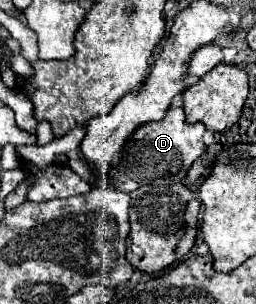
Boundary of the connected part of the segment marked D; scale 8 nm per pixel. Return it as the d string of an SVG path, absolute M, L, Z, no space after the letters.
M168 107L162 121L140 125L122 147L120 169L126 177L140 185L170 185L182 181L190 165L206 151L202 141L206 127L202 123L188 123L182 107Z

